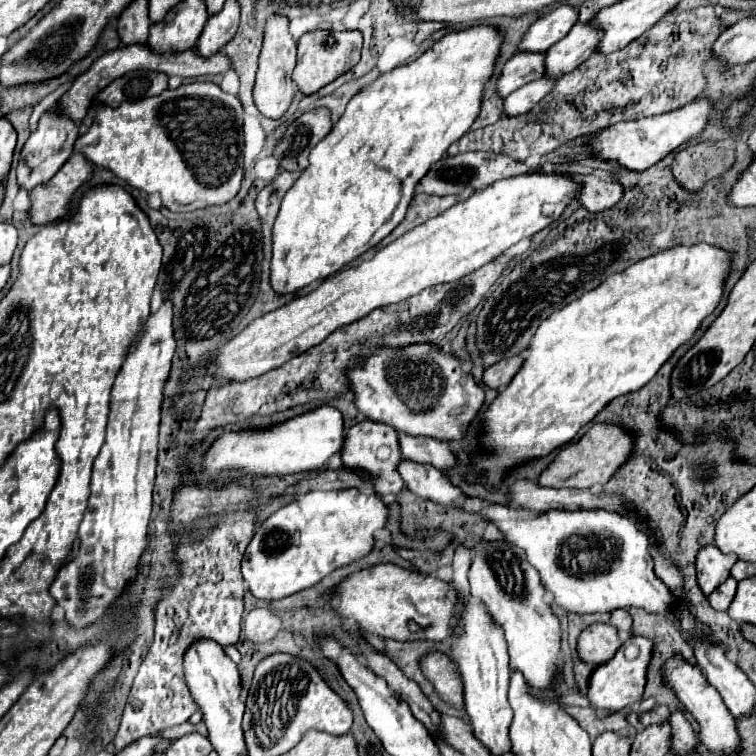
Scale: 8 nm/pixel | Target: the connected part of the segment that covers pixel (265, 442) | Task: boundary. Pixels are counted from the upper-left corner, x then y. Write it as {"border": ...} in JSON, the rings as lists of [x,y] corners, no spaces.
{"border":[[[323,405],[311,413],[299,415],[283,425],[265,431],[241,431],[223,433],[203,457],[203,467],[209,477],[219,475],[225,469],[239,469],[263,475],[287,475],[297,471],[309,471],[321,467],[327,459],[341,453],[343,447],[343,419],[341,413],[329,405]]]}

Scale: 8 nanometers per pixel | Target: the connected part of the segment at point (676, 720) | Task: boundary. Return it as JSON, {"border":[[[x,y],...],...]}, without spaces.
{"border":[[[677,709],[677,711],[671,715],[669,721],[671,721],[671,727],[673,727],[673,739],[671,739],[673,749],[675,749],[679,755],[689,753],[689,751],[693,749],[693,745],[695,745],[695,733],[693,733],[691,723],[687,721],[685,713]]]}

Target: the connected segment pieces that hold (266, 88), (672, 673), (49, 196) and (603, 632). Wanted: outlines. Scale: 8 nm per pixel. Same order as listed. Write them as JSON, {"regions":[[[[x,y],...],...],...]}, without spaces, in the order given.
{"regions":[[[[271,15],[265,27],[265,39],[263,39],[263,49],[259,55],[259,69],[257,69],[257,79],[255,79],[255,87],[253,87],[253,99],[255,99],[255,107],[259,109],[261,115],[269,117],[269,119],[281,119],[295,93],[297,93],[297,85],[293,85],[291,81],[291,73],[295,67],[295,39],[289,35],[289,21],[287,17],[281,15]]],[[[675,657],[675,659],[669,659],[665,663],[663,677],[665,677],[665,683],[675,691],[675,695],[683,703],[683,707],[699,721],[703,745],[709,751],[733,755],[737,751],[737,745],[739,745],[739,735],[737,735],[735,719],[733,719],[733,715],[729,715],[729,709],[725,707],[721,695],[717,695],[717,689],[709,685],[705,675],[697,667],[693,667],[687,661],[683,661],[681,657],[679,659]]],[[[73,153],[49,183],[37,185],[31,191],[31,221],[35,225],[45,225],[63,219],[71,211],[75,191],[89,181],[91,175],[91,163],[81,153]]],[[[595,623],[583,629],[579,635],[577,651],[585,663],[597,667],[611,659],[621,645],[623,641],[619,639],[617,629],[613,629],[609,623]]]]}

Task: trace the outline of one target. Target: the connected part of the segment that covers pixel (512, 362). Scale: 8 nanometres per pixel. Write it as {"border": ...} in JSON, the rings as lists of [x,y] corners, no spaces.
{"border":[[[509,357],[503,359],[501,363],[495,363],[493,367],[485,369],[483,373],[483,383],[491,389],[503,389],[509,385],[509,381],[513,379],[513,375],[517,373],[517,369],[521,367],[521,359],[519,357]]]}

